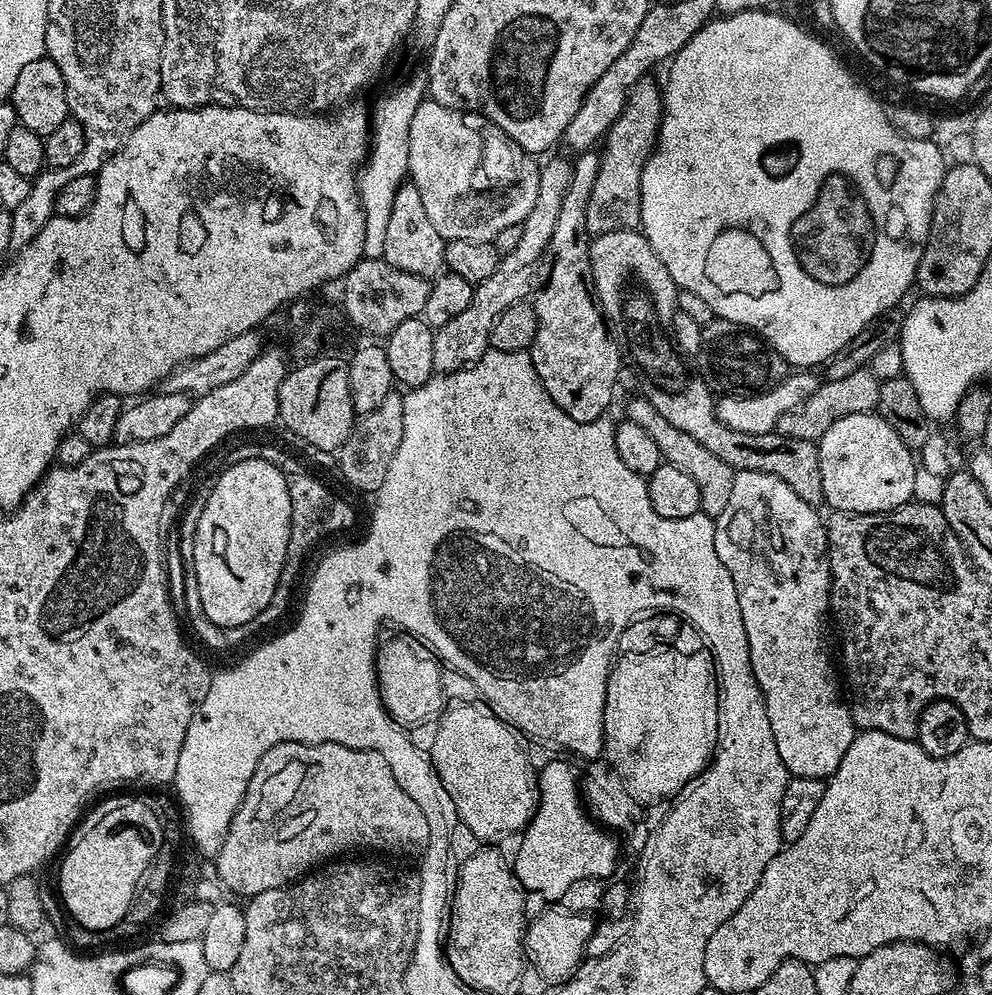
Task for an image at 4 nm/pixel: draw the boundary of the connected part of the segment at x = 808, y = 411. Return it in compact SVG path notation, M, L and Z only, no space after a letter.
M868 367L854 370L854 374L848 375L847 378L825 379L817 383L814 394L810 394L806 402L798 402L794 410L789 410L786 414L782 414L782 418L778 418L775 432L786 438L802 438L819 442L822 434L826 434L826 430L830 430L830 426L834 426L838 418L846 418L846 414L876 412L881 383L878 378L874 378L874 374Z

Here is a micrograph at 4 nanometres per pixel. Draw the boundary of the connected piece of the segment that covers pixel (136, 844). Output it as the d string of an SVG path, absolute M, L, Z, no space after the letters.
M108 800L94 808L73 828L66 841L64 861L60 864L60 900L68 911L67 915L86 926L86 930L108 932L119 920L127 917L138 878L142 878L146 866L150 866L158 850L163 848L163 828L157 809L144 800Z

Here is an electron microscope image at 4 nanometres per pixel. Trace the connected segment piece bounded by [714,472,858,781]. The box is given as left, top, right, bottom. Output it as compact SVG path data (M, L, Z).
M736 472L730 502L726 505L726 510L722 510L722 514L715 517L714 550L718 550L718 558L722 558L722 566L730 570L730 578L734 578L734 586L738 590L738 606L742 606L742 626L746 626L746 642L750 642L750 666L754 670L754 678L764 695L766 718L770 718L770 730L774 730L774 742L778 746L778 755L782 757L789 777L801 776L827 781L828 777L834 774L834 770L838 770L846 750L850 750L850 742L856 737L858 729L852 720L849 705L842 695L841 685L839 688L835 678L832 677L832 660L828 657L828 644L824 641L824 619L827 621L830 616L832 575L826 559L828 534L822 523L822 516L820 520L816 512L819 511L813 505L802 502L802 498L798 498L798 494L794 494L794 490L790 490L790 486L782 482L782 478L774 478L765 472Z

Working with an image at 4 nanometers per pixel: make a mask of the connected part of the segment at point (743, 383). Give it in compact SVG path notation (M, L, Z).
M719 318L703 325L702 346L694 358L694 364L713 393L730 396L768 392L790 374L790 366L765 340L749 328Z

